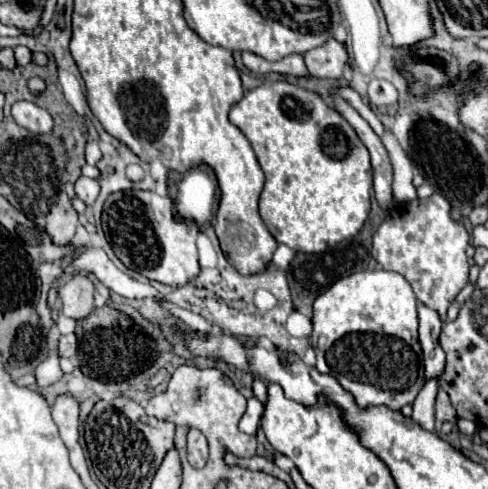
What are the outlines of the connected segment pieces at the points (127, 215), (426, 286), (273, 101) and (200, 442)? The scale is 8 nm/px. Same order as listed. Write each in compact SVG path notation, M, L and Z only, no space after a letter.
M154 191L112 193L104 201L102 227L116 257L128 269L148 279L170 287L180 287L200 273L196 251L196 237L200 231L192 221L178 219L170 197L160 197Z
M432 193L426 199L414 199L394 207L380 223L372 237L374 257L386 271L396 271L412 285L418 301L438 311L440 319L446 321L446 311L456 299L460 289L468 283L468 257L466 247L470 245L470 231L464 219L452 217L450 201Z
M276 81L248 91L232 109L230 121L248 137L266 175L260 195L260 217L278 243L302 253L320 253L336 243L354 237L370 213L372 165L370 153L356 131L314 91Z
M190 429L190 433L188 433L188 451L190 451L192 467L200 469L200 467L206 465L206 461L208 461L208 443L198 429Z

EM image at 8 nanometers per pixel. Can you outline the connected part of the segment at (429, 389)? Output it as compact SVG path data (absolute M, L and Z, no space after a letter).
M432 379L432 381L426 381L426 385L422 387L422 391L418 393L416 401L414 401L414 413L412 413L412 419L428 429L428 431L434 431L434 399L436 399L436 391L438 391L438 381Z

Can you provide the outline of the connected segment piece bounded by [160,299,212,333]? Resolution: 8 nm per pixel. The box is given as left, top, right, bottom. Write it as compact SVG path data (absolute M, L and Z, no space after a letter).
M160 299L160 302L164 309L168 310L175 317L184 321L192 329L200 331L201 333L210 333L212 331L212 325L200 315L194 314L189 310L180 308L165 299Z

